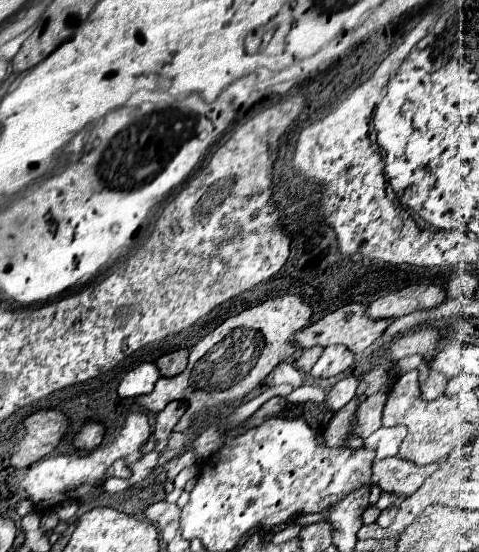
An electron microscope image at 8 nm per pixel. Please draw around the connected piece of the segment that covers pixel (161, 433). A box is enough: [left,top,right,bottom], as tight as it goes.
[155,402,185,452]

